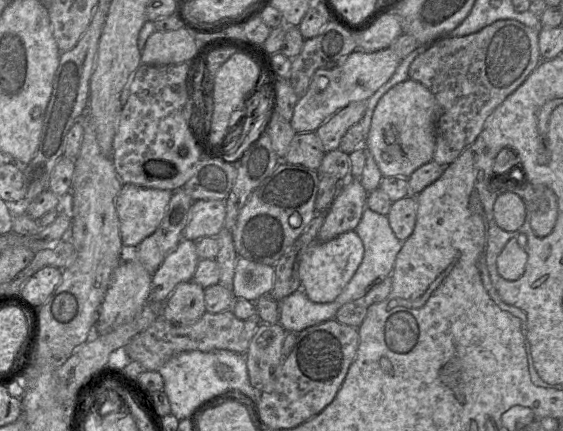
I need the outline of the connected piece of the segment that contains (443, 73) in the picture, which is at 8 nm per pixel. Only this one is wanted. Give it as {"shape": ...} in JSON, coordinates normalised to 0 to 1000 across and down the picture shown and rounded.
{"shape":[[[913,44],[883,46],[829,84],[790,84],[766,100],[726,155],[726,181],[758,202],[780,244],[769,374],[801,381],[854,309],[869,267],[909,218],[959,148],[957,70]]]}

